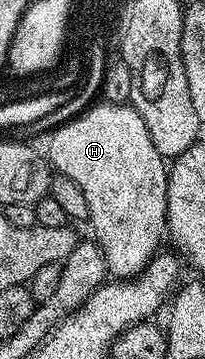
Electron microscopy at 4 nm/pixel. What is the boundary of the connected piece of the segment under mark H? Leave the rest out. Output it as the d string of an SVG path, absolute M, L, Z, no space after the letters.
M128 103L124 105L100 104L94 104L72 120L66 121L64 125L60 125L52 130L51 136L48 138L50 141L47 160L49 165L57 173L67 175L67 179L73 180L82 189L83 195L87 199L87 211L89 212L87 225L88 228L93 228L93 233L91 233L92 240L96 241L98 247L103 251L106 270L118 278L125 279L130 275L140 274L141 270L148 267L155 254L162 248L161 237L163 241L167 233L164 217L167 215L167 183L169 182L169 171L166 158L162 157L159 151L155 151L155 143L151 143L151 135L147 135L147 123L143 123L143 119L139 119L139 115L133 110L132 105Z

